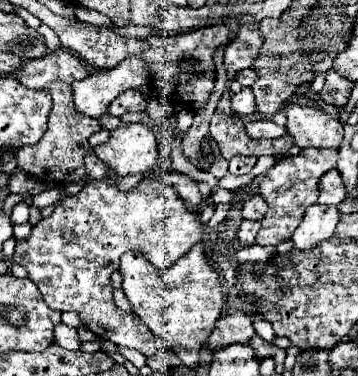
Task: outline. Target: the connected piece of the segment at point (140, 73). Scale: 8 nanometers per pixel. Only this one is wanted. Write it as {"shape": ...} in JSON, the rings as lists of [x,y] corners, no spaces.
{"shape":[[[129,56],[111,70],[91,74],[87,80],[75,82],[73,100],[75,108],[91,118],[101,118],[107,106],[125,90],[141,88],[151,82],[151,70],[139,56]]]}

